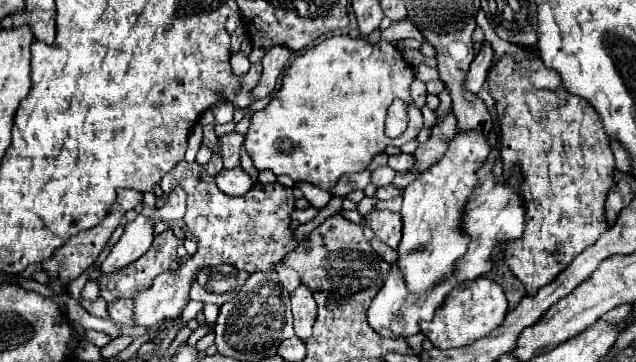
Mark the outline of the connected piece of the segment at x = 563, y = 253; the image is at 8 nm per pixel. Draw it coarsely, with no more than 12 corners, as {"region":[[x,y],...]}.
{"region":[[541,59],[487,85],[525,233],[527,295],[607,231],[615,159],[597,111]]}

